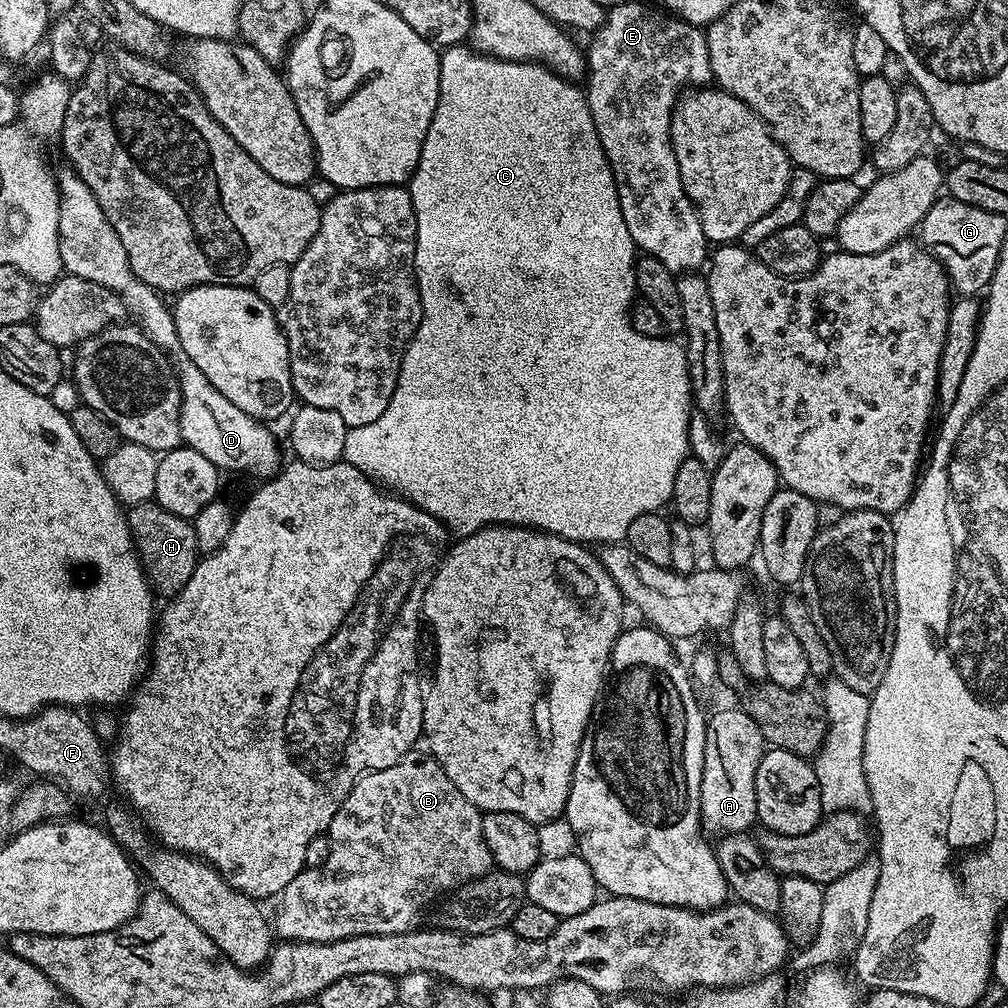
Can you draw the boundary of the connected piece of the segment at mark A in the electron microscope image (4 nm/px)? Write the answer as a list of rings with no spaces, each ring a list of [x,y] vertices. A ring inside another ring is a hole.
[[[743,707],[724,708],[709,715],[704,729],[704,765],[702,766],[702,786],[700,787],[700,823],[705,833],[727,834],[748,832],[756,818],[756,775],[760,759],[764,757],[766,741],[762,730]]]

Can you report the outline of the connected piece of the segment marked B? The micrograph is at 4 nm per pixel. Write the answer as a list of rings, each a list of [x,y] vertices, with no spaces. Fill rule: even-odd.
[[[420,750],[407,752],[401,760],[394,762],[394,766],[386,766],[386,770],[378,770],[377,772],[365,772],[363,776],[356,779],[355,786],[350,790],[350,794],[346,794],[342,806],[338,806],[338,814],[334,814],[328,827],[326,835],[332,849],[326,862],[320,868],[305,867],[304,871],[299,872],[294,878],[294,882],[290,882],[290,886],[286,886],[286,890],[281,892],[278,897],[280,905],[276,908],[276,920],[274,916],[274,932],[281,941],[301,940],[302,942],[326,942],[329,944],[335,940],[361,936],[362,934],[394,934],[395,932],[413,931],[419,925],[416,923],[419,922],[420,915],[427,910],[431,900],[437,899],[436,901],[439,901],[445,894],[455,892],[457,888],[461,888],[468,881],[485,876],[493,867],[492,855],[482,834],[484,817],[480,809],[473,806],[466,798],[466,794],[462,794],[462,790],[458,790],[458,786],[454,786],[454,782],[450,782],[446,770],[435,758],[421,752]]]

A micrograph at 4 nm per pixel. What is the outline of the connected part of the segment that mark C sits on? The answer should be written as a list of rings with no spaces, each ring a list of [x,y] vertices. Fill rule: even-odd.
[[[448,46],[440,52],[438,102],[432,115],[430,130],[426,130],[426,138],[422,142],[422,154],[418,158],[418,166],[406,185],[412,199],[414,218],[416,219],[414,262],[417,264],[420,260],[417,252],[460,252],[460,256],[464,256],[464,252],[468,252],[468,260],[460,260],[460,264],[456,264],[456,260],[452,260],[452,264],[444,264],[444,260],[440,260],[440,264],[436,264],[436,268],[452,268],[452,272],[448,272],[448,276],[416,276],[416,285],[420,291],[420,296],[428,296],[428,300],[420,300],[422,306],[420,325],[417,326],[415,334],[412,335],[408,345],[404,348],[404,356],[400,359],[398,382],[394,386],[390,406],[386,406],[386,410],[382,410],[381,416],[374,418],[374,422],[366,422],[366,426],[348,429],[343,463],[362,470],[362,474],[366,474],[371,480],[376,481],[377,485],[403,496],[412,504],[426,510],[426,514],[442,521],[444,527],[456,538],[469,536],[478,530],[489,528],[492,524],[514,524],[521,528],[536,528],[540,532],[549,532],[567,540],[574,540],[581,546],[593,546],[592,544],[600,546],[623,541],[627,537],[630,522],[634,522],[634,518],[642,518],[642,514],[660,512],[663,509],[663,504],[665,506],[671,501],[678,466],[682,466],[682,462],[689,459],[690,456],[688,451],[688,421],[694,399],[692,397],[691,382],[680,380],[680,356],[685,352],[684,346],[683,343],[676,341],[675,344],[674,341],[668,340],[672,338],[647,336],[646,334],[638,334],[638,330],[634,330],[632,306],[638,296],[636,291],[638,249],[636,243],[630,238],[630,230],[626,230],[626,222],[622,218],[622,206],[618,198],[614,174],[610,170],[610,162],[600,145],[600,139],[594,126],[594,118],[588,109],[587,95],[581,89],[579,92],[576,87],[577,85],[573,81],[564,79],[564,77],[552,71],[551,68],[546,68],[542,64],[522,60],[499,60],[493,56],[486,56],[483,52],[477,52],[468,46]],[[488,260],[492,260],[492,392],[480,392],[480,424],[472,424],[472,404],[476,404],[476,388],[480,388],[480,384],[476,384],[476,376],[480,376],[480,300],[484,300],[484,296],[488,296],[488,292],[484,292],[484,276],[480,276],[480,272],[476,272],[476,268],[472,268],[472,264],[488,264]]]

